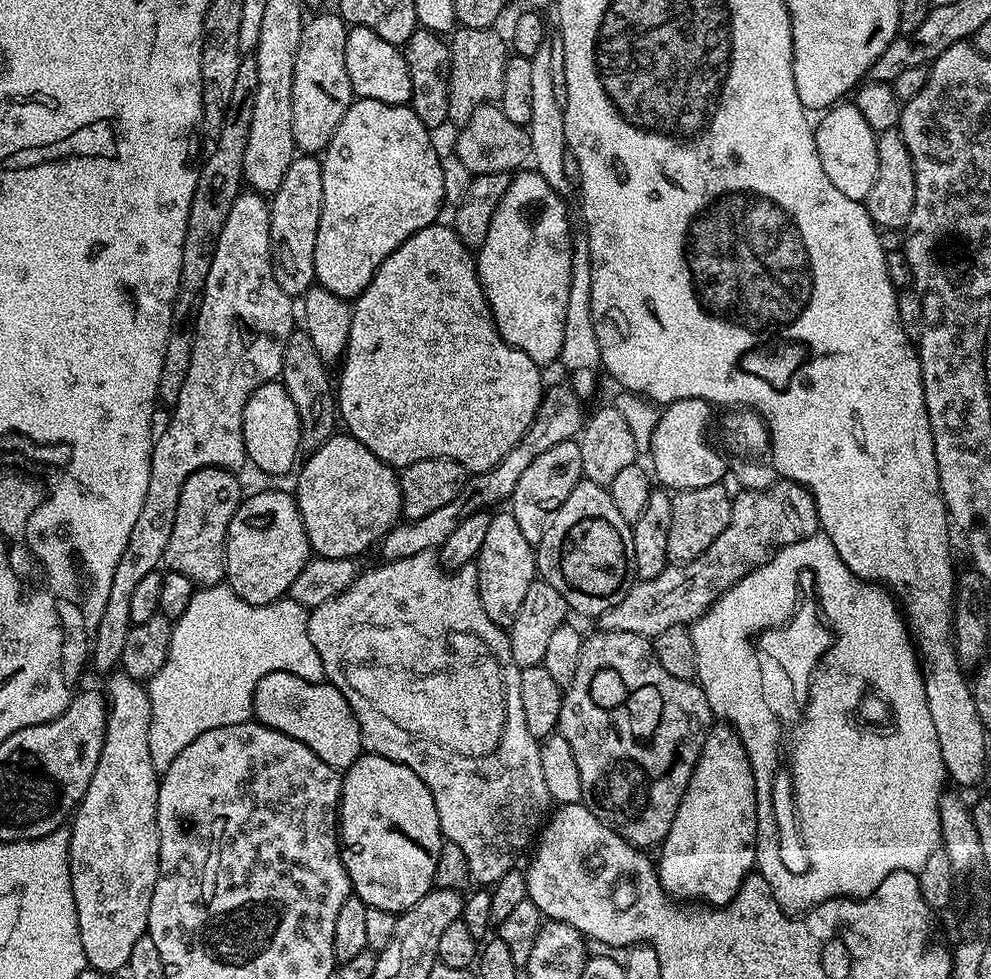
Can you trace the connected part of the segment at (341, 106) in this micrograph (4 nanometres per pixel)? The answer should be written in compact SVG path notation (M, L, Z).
M320 10L305 19L302 42L294 58L294 142L304 154L320 154L328 147L342 114L352 105L350 74L346 74L346 34L349 25L335 11Z

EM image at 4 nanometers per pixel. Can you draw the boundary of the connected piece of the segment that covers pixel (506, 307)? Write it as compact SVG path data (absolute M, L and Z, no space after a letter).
M520 170L512 176L512 185L502 194L498 206L494 210L494 218L490 222L490 230L486 230L486 242L478 250L475 257L476 272L480 275L480 285L484 288L484 296L488 299L488 307L492 309L492 320L496 323L498 334L512 348L522 350L534 363L541 366L556 364L562 350L562 333L566 331L566 301L570 299L570 278L572 277L572 238L574 229L568 225L568 208L564 200L552 189L552 184L540 172Z

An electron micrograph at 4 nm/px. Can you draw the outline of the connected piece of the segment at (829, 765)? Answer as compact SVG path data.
M817 534L799 540L797 544L787 544L783 550L777 552L774 559L768 564L763 564L760 568L755 568L749 576L742 578L730 590L726 590L713 602L697 620L693 620L690 625L692 641L694 642L694 654L696 655L696 680L700 688L706 694L706 698L712 707L712 715L717 721L727 722L738 735L740 741L744 743L746 754L750 758L750 766L754 774L756 783L756 809L758 810L758 822L756 823L756 868L758 875L766 878L778 906L789 914L803 914L810 908L816 908L827 900L838 900L841 898L863 898L869 896L882 882L895 872L915 872L919 873L922 866L926 866L926 858L934 854L941 847L940 843L940 797L946 791L946 773L942 762L942 750L938 746L938 730L934 730L934 718L930 718L930 706L926 706L926 686L924 685L924 673L922 671L922 661L914 647L913 637L906 627L905 617L898 607L897 601L889 594L885 587L875 583L865 583L859 590L857 600L859 602L859 614L862 616L862 624L848 624L848 632L844 632L844 638L840 639L837 647L828 650L832 656L832 666L830 658L819 657L815 665L816 674L812 678L812 685L808 688L808 705L804 708L804 721L800 724L800 733L796 732L794 739L798 741L799 747L796 751L796 770L791 774L793 794L795 796L796 818L800 825L800 839L806 849L808 858L808 868L802 874L794 874L782 866L780 857L780 847L778 846L778 834L776 833L776 819L774 818L774 806L771 804L772 783L776 773L771 770L771 759L778 753L775 743L782 739L778 734L778 729L772 722L768 714L764 701L760 699L760 688L757 688L758 680L755 678L754 665L750 660L750 654L754 650L752 639L759 632L764 632L767 628L776 630L781 625L786 625L793 617L793 612L798 605L799 591L799 571L808 568L808 562L820 562L824 566L832 564L843 564L842 558L838 556L838 550L834 550L834 542L823 534Z

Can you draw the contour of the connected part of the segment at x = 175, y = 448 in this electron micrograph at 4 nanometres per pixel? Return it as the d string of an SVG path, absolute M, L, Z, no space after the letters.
M251 190L241 191L240 196L234 198L234 206L230 206L230 218L226 218L226 226L222 226L222 234L218 234L218 242L210 262L210 274L206 274L206 290L202 294L200 313L196 315L196 337L190 354L190 370L186 370L186 382L182 382L182 394L178 394L178 402L171 409L172 421L165 426L164 433L161 436L159 433L155 437L152 446L152 461L150 462L150 486L146 486L146 502L142 502L142 510L138 514L138 522L134 522L134 530L130 530L130 542L126 542L126 550L122 550L122 558L118 561L118 570L114 570L114 582L110 582L110 596L106 598L106 608L102 610L102 622L98 622L98 630L92 639L90 664L91 667L94 666L98 671L104 672L103 674L111 673L119 665L122 658L122 649L126 646L126 634L133 625L130 618L130 594L134 594L134 586L138 586L138 581L146 578L146 574L155 572L161 567L164 551L170 542L170 530L174 530L178 498L182 494L182 486L186 482L186 478L190 478L190 474L194 474L194 470L199 468L237 470L236 468L245 467L246 457L244 454L244 439L242 438L242 414L246 410L246 402L250 398L250 394L254 390L258 390L258 386L277 379L282 370L282 354L286 350L286 342L290 338L290 334L294 331L294 324L292 324L292 304L294 304L294 300L293 297L284 293L282 286L278 286L278 282L274 278L269 207L269 201L261 193Z

